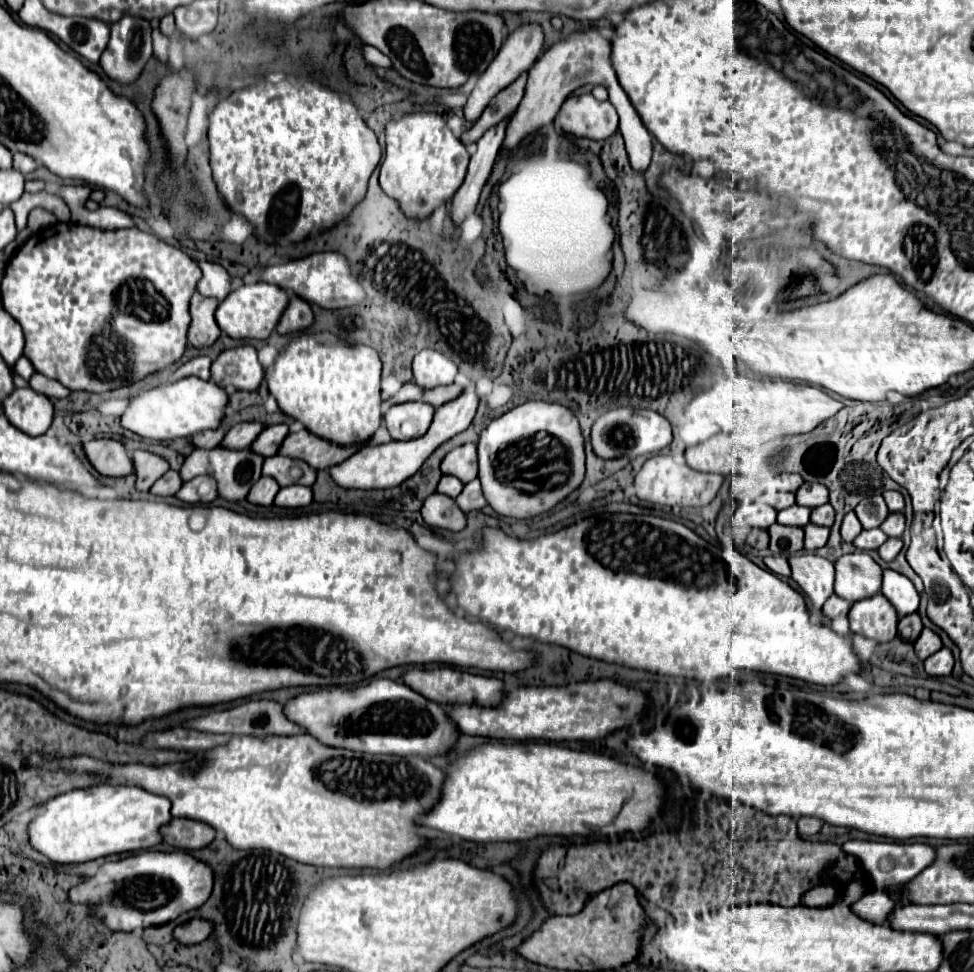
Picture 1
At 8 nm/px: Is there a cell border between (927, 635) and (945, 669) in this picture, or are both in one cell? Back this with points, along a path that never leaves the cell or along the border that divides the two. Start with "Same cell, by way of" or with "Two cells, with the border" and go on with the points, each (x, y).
Two cells, with the border (923, 661), (926, 660), (928, 656), (931, 656), (932, 654), (938, 652), (938, 650), (940, 650), (940, 648), (943, 647)

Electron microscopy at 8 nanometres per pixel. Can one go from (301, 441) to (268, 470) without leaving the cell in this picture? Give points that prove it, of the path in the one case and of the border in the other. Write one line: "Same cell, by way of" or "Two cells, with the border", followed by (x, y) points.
Two cells, with the border (278, 453), (279, 455), (285, 457), (303, 460), (304, 462), (306, 462), (306, 464), (309, 464), (312, 468), (314, 468), (314, 470), (317, 471)

